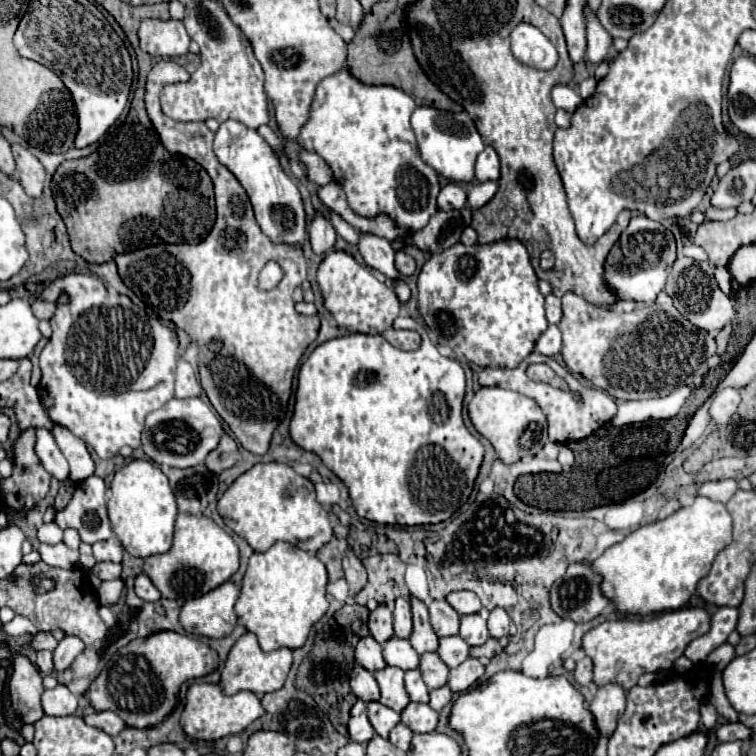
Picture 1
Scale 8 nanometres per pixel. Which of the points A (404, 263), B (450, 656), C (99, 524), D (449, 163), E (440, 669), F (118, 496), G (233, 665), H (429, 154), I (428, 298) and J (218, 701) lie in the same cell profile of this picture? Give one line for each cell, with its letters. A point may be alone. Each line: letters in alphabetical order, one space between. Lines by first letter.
A
B
C
D H
E
F
G
I
J

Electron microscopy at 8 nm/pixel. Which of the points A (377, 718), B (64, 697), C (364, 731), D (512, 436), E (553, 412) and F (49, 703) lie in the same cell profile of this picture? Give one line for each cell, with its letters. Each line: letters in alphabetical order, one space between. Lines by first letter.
A
B F
C
D
E

